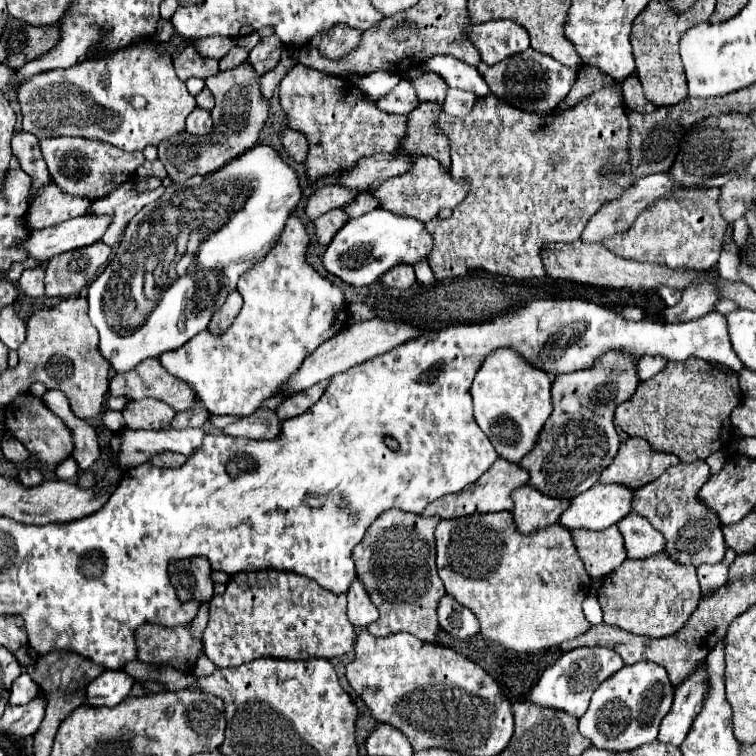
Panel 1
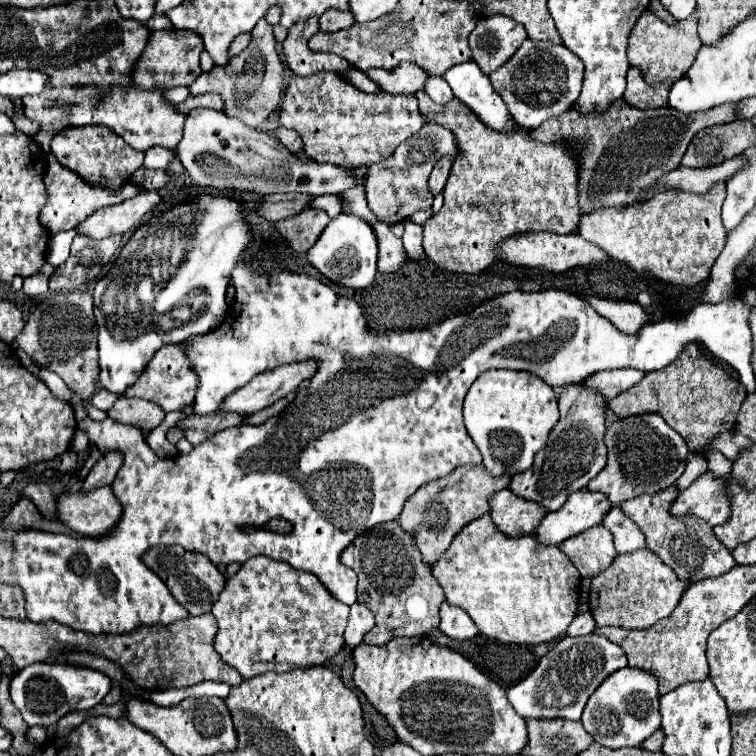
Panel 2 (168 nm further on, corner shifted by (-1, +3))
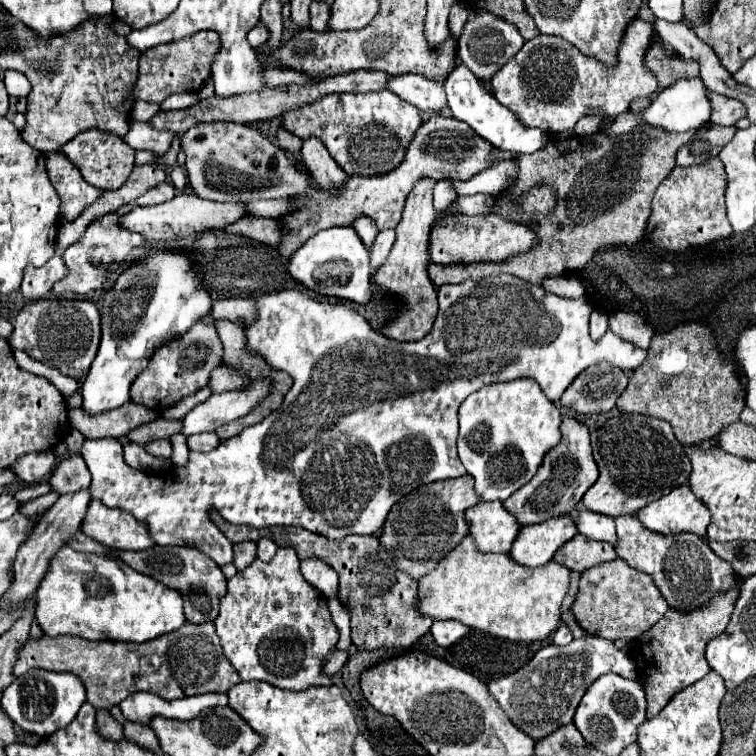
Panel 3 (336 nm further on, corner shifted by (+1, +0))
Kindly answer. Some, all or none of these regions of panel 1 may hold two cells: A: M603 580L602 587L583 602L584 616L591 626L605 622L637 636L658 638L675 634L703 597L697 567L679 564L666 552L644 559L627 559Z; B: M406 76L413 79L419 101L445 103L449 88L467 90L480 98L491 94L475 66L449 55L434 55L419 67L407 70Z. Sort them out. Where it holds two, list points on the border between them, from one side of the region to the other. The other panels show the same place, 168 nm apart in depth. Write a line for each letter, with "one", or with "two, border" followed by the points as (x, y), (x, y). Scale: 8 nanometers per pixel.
A: two, border (595, 593), (597, 602), (602, 610), (603, 621)
B: two, border (419, 67), (438, 73), (449, 87)

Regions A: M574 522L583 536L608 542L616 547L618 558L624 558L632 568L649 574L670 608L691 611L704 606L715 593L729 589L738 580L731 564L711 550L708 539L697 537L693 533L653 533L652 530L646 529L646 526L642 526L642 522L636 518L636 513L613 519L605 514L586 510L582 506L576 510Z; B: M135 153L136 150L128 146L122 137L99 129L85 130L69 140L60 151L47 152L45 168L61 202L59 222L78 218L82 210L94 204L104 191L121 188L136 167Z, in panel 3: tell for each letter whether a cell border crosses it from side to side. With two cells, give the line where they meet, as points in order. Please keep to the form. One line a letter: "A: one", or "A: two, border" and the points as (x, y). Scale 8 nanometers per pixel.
A: two, border (614, 519), (615, 533), (617, 546)
B: two, border (59, 151), (89, 184), (95, 185), (103, 191)

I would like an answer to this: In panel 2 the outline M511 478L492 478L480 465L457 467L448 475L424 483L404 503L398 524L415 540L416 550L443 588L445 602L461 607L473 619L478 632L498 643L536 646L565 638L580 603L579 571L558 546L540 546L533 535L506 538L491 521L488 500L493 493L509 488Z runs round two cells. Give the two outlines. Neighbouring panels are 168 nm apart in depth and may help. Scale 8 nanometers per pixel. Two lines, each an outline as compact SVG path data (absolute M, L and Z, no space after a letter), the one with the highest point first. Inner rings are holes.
M482 464L457 467L448 475L419 487L404 503L398 524L403 528L403 532L415 540L416 550L422 555L426 566L433 568L439 556L451 546L453 538L463 530L463 527L474 522L474 519L488 514L489 497L499 490L509 488L510 481L511 478L506 474L502 478L492 478Z
M485 514L469 523L453 538L451 546L439 556L431 574L443 588L445 602L461 607L473 619L478 632L498 643L536 646L553 644L565 638L580 603L579 571L558 546L540 546L533 535L506 538Z

